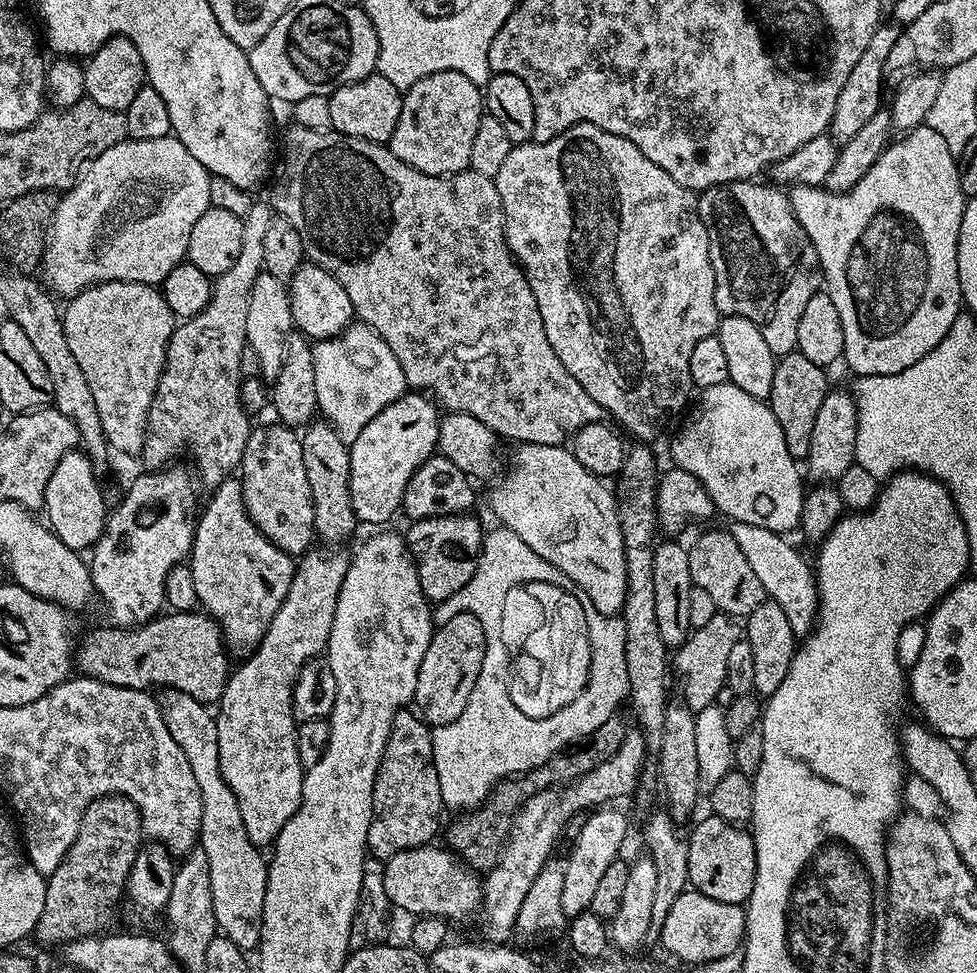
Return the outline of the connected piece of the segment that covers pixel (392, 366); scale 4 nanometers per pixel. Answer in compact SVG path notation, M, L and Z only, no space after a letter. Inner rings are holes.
M353 322L338 336L317 340L312 344L314 354L314 390L319 415L347 445L362 434L370 418L378 418L386 406L405 395L406 385L402 366L394 358L394 350L368 324Z

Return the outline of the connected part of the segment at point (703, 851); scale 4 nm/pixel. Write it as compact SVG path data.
M711 814L693 830L688 841L688 879L691 887L714 902L743 905L756 885L756 844L751 831Z

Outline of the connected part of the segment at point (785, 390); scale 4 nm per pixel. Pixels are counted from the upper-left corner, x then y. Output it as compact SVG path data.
M798 351L777 359L774 386L770 386L766 403L774 418L778 418L778 426L782 426L782 438L786 438L786 450L790 450L794 458L807 457L810 450L810 433L814 431L814 418L818 418L818 406L822 406L830 391L828 374Z

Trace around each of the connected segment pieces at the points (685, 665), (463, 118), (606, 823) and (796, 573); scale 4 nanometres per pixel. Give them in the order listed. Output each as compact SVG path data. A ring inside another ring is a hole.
M717 614L706 626L695 630L689 635L687 642L680 645L674 652L674 672L680 675L680 692L684 695L683 703L693 714L717 703L720 691L726 685L726 661L734 642L742 638L742 628L735 619L727 614Z
M435 72L414 82L414 86L403 93L403 98L402 114L390 141L392 153L422 174L451 176L454 172L465 171L470 165L474 133L478 131L478 122L486 112L481 85L470 82L470 78L461 72Z
M604 806L592 814L593 816L581 826L580 833L568 852L568 861L563 861L562 864L562 910L568 918L591 909L594 893L605 870L610 867L610 862L614 862L621 855L620 847L624 844L624 816L616 806Z
M733 523L730 534L734 542L746 554L746 562L758 574L758 582L762 582L767 599L778 602L782 606L782 614L786 614L786 622L790 622L790 630L794 630L797 638L804 638L813 631L820 610L820 589L816 586L816 577L811 563L800 557L800 552L792 544L787 544L783 535L771 532L758 526Z

